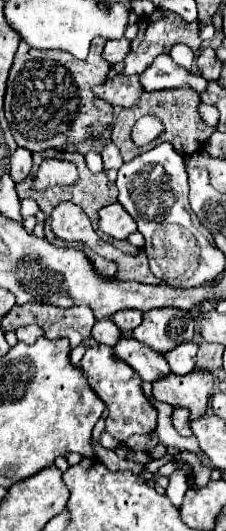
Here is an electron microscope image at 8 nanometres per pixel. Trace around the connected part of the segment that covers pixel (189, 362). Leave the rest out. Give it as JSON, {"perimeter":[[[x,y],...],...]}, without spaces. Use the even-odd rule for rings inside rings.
{"perimeter":[[[184,342],[180,346],[176,346],[174,350],[166,352],[164,358],[170,366],[170,370],[178,376],[182,374],[188,374],[190,370],[196,368],[196,352],[198,352],[198,346],[194,342]]]}

